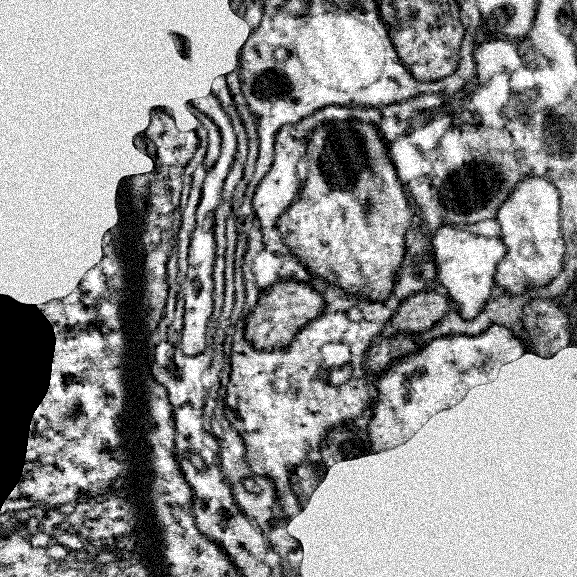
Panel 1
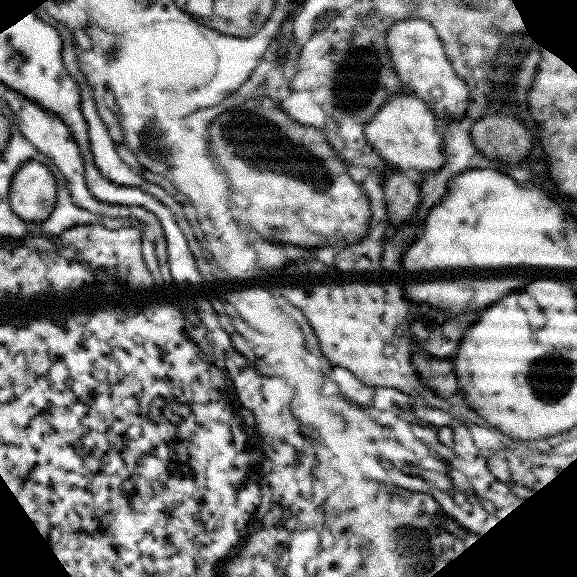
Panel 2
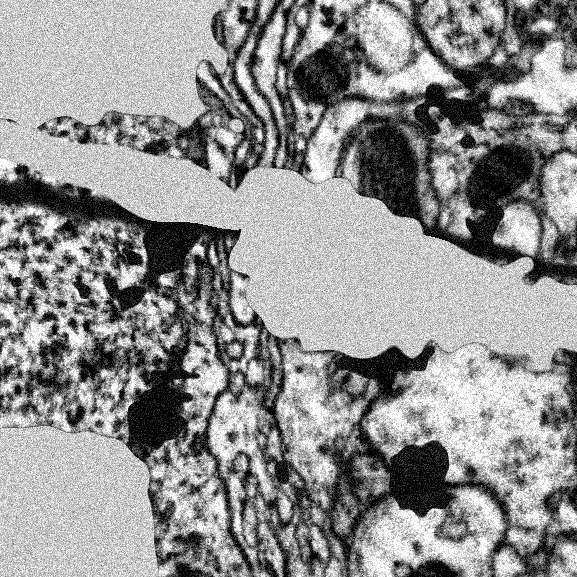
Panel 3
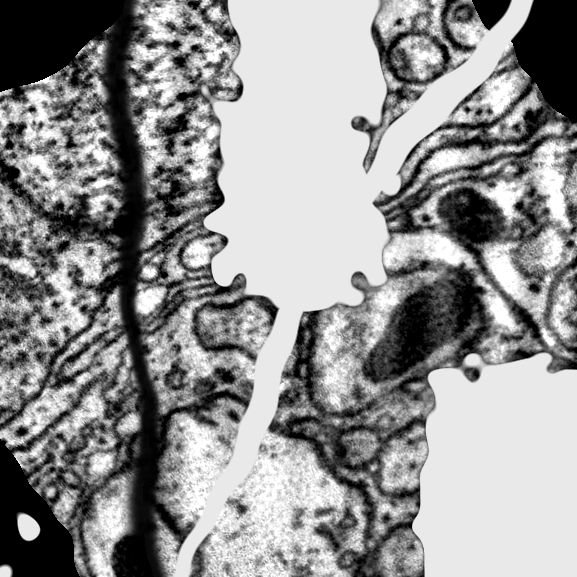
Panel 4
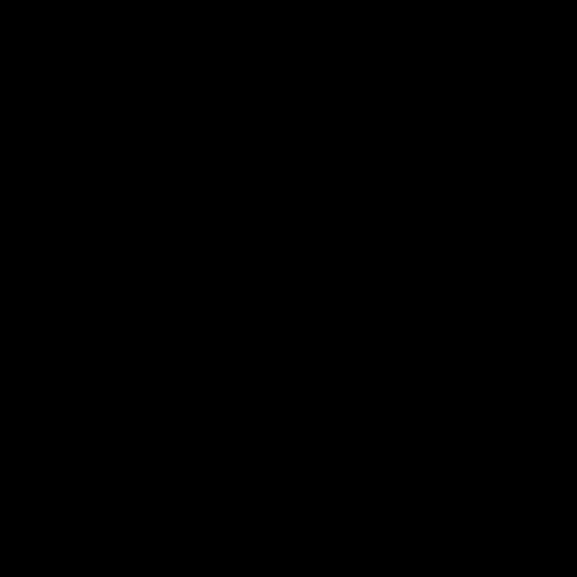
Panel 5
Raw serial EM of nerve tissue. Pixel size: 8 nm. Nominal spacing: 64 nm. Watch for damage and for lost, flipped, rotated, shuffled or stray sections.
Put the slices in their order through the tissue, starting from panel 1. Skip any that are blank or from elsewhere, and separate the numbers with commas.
1, 2, 3, 4

